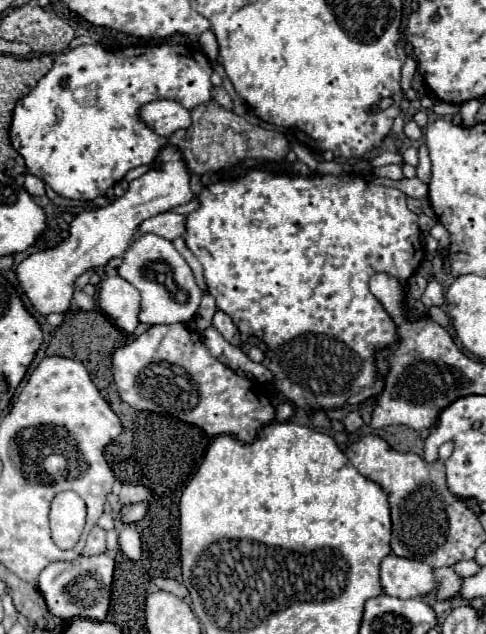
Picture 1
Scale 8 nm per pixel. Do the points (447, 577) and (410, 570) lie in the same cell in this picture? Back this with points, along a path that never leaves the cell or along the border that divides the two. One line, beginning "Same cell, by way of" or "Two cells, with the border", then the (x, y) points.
Two cells, with the border (435, 568), (434, 573), (437, 582), (439, 583), (439, 587), (435, 591)

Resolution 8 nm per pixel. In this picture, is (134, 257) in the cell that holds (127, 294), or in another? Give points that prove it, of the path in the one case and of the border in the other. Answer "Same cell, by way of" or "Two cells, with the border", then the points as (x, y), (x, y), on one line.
Two cells, with the border (116, 271), (121, 278), (126, 279), (137, 290), (140, 290), (141, 309), (138, 317), (139, 323)

